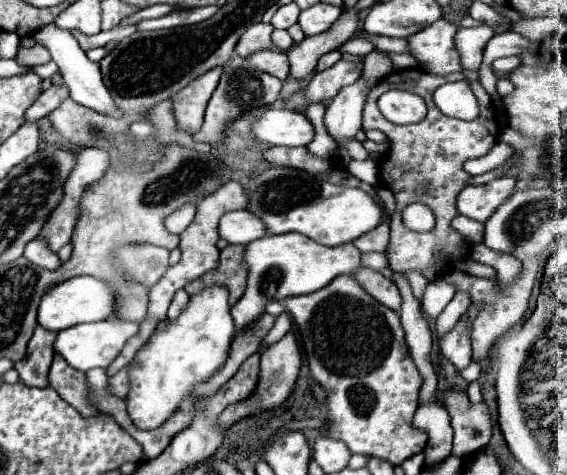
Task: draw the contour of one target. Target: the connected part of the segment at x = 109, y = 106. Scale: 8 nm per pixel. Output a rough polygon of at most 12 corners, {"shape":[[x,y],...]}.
{"shape":[[46,24],[34,40],[50,50],[70,98],[108,116],[122,116],[68,30]]}

